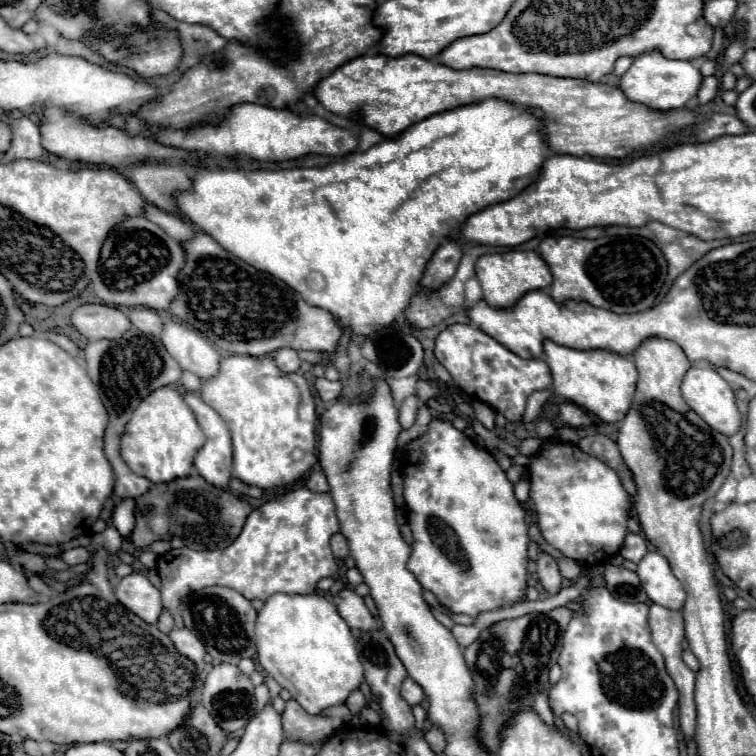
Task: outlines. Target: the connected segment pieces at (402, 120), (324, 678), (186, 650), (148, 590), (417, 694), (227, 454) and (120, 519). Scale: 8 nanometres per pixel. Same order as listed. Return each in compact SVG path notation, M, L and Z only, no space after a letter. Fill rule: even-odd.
M382 53L360 55L318 81L314 95L330 113L360 119L386 137L394 137L430 115L496 97L542 109L546 113L544 133L552 151L602 159L624 159L638 149L650 149L662 143L670 133L692 129L702 121L692 109L658 111L626 99L618 87L604 83L538 73L514 75L496 69L456 71L414 53L402 57L388 57Z
M274 593L258 611L256 645L264 671L312 715L346 701L350 691L358 689L364 679L356 639L336 605L322 593Z
M174 629L174 631L170 631L168 637L174 643L178 653L184 653L184 657L194 661L196 665L202 663L206 651L204 651L204 645L198 641L196 635L192 635L188 629Z
M130 573L116 587L118 601L148 623L156 623L162 613L160 591L142 573Z
M406 677L402 683L402 697L408 701L408 705L418 705L424 699L424 691L420 685L416 685L416 681L412 681L412 677Z
M184 393L184 401L194 411L206 435L206 443L196 453L194 465L208 483L224 489L232 479L232 441L228 425L198 393Z
M128 499L128 501L120 501L112 513L112 525L118 529L118 533L122 537L128 537L134 529L134 523L132 521L132 501L134 499Z

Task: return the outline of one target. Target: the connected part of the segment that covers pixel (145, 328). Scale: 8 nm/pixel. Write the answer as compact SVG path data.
M130 307L126 309L126 315L132 321L132 325L138 327L142 333L152 333L152 335L162 333L162 317L154 309Z

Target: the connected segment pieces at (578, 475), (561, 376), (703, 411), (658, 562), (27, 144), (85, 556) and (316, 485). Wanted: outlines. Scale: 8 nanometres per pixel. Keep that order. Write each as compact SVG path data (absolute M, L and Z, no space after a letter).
M546 439L540 451L530 457L528 475L530 475L530 499L534 501L538 527L548 545L552 545L566 557L586 567L608 563L608 559L620 551L622 541L628 533L626 523L630 517L632 499L622 487L622 481L612 467L604 465L596 457L588 457L588 453L584 453L578 445Z
M550 339L544 341L544 355L546 355L544 361L552 369L554 393L584 407L588 413L600 417L606 423L616 423L624 419L624 415L632 405L638 381L638 371L634 367L632 357L618 355L606 349L586 349L586 351L568 349Z
M692 367L692 369L688 369L680 391L682 391L682 397L688 403L688 407L692 411L696 411L714 431L730 437L740 429L740 413L738 413L738 407L734 403L734 391L712 367L704 367L704 369Z
M648 551L644 559L638 563L636 573L644 585L644 591L654 603L674 611L682 609L686 593L676 575L672 573L664 555L660 555L658 551Z
M30 117L12 119L10 127L12 127L12 143L10 149L4 153L4 161L40 159L44 155L40 129Z
M74 547L74 549L68 549L62 553L62 561L68 563L70 567L78 565L78 563L86 563L88 559L90 559L90 553L84 547Z
M310 473L308 479L306 479L306 487L314 493L326 493L330 487L326 483L326 477L324 473Z

